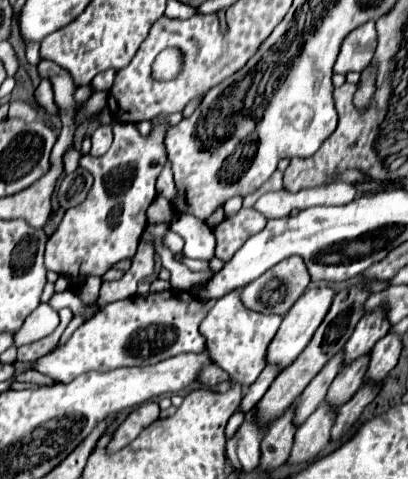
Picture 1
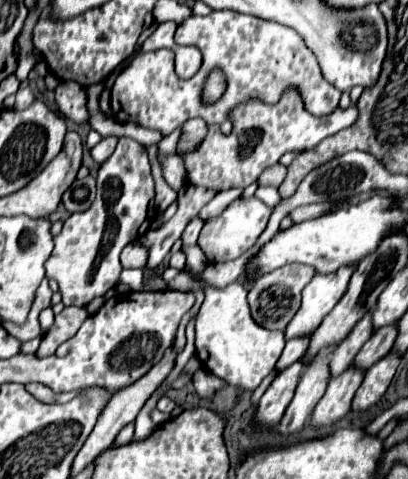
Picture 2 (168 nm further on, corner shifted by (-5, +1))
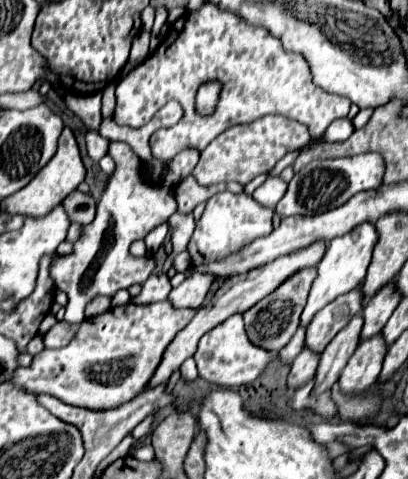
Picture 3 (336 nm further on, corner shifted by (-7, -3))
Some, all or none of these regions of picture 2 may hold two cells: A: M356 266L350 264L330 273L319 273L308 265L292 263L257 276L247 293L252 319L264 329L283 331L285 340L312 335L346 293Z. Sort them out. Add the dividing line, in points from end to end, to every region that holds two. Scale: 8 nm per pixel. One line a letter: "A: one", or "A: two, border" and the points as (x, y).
A: two, border (316, 272), (303, 287), (300, 294), (300, 306), (284, 331)

